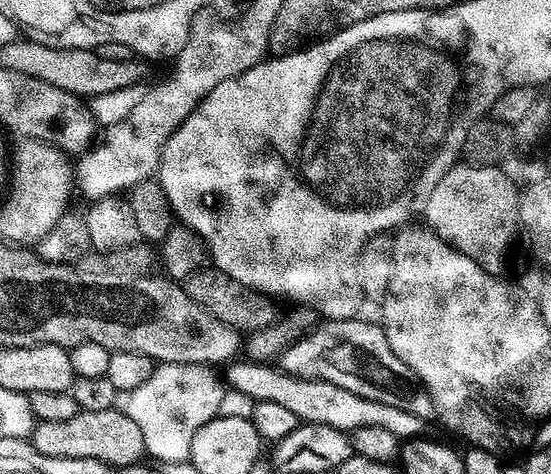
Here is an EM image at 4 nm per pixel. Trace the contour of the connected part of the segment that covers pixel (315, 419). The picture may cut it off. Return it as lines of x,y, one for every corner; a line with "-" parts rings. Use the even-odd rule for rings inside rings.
230,362
224,368
224,382
230,388
233,386
239,394
246,395
249,401
275,401
291,409
291,413
295,413
301,423
331,425
346,433
352,433
363,425
383,425
383,429
391,429
391,433
395,433
401,441
420,436
424,432
421,430
427,427
426,420
415,417
415,413
403,413
403,409
395,409
393,405
367,401
367,397
359,397
359,393
347,393
347,389
339,389
339,385
331,385
322,379
300,379
282,371
280,366
268,363
241,362

